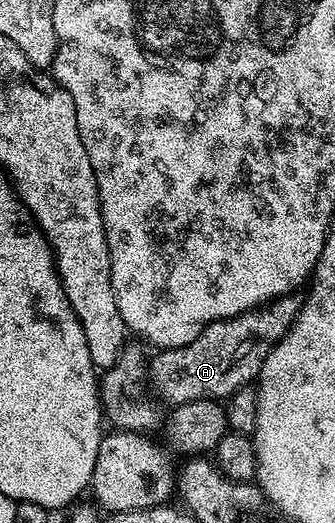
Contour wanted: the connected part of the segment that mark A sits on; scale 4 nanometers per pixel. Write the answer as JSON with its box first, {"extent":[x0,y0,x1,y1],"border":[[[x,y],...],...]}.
{"extent":[147,294,303,406],"border":[[[290,294],[280,296],[269,304],[262,304],[259,308],[252,308],[250,312],[239,314],[235,318],[227,318],[219,322],[211,322],[195,338],[195,342],[187,342],[187,346],[167,348],[156,353],[157,357],[150,359],[147,364],[147,380],[153,388],[169,403],[169,406],[190,404],[196,400],[216,400],[228,398],[240,388],[252,385],[261,375],[261,367],[271,354],[271,350],[284,338],[287,330],[297,321],[301,312],[303,300],[300,295]]]}

